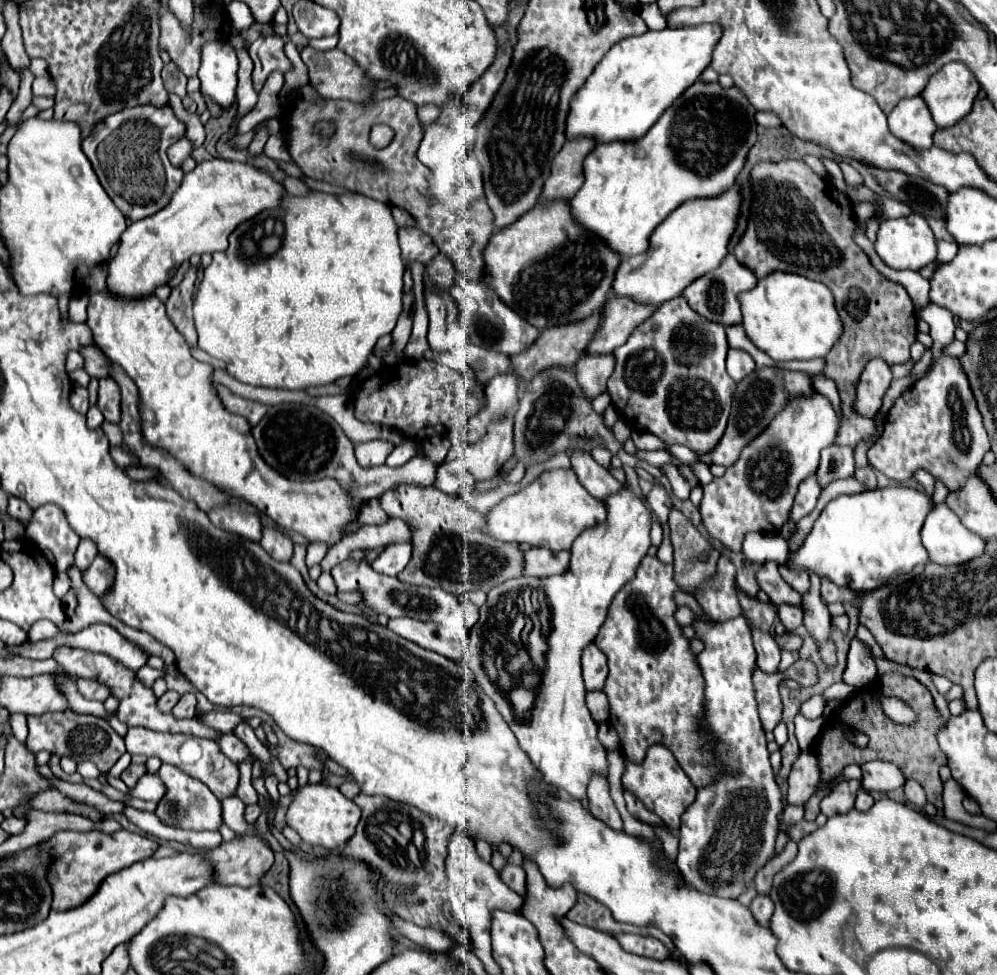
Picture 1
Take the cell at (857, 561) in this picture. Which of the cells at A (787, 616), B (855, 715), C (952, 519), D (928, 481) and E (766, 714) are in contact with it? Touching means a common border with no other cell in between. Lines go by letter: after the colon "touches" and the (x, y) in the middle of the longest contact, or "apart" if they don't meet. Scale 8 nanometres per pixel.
A: apart
B: apart
C: touches (920, 532)
D: touches (927, 494)
E: apart

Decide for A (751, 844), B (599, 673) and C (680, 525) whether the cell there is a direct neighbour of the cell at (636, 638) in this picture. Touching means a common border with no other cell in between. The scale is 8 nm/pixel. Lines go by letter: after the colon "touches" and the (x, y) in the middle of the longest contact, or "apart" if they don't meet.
A: touches (710, 729)
B: touches (606, 662)
C: touches (675, 579)

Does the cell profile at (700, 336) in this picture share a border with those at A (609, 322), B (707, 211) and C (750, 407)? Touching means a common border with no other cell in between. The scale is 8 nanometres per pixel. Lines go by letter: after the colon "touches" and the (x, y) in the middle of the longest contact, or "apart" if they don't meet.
A: touches (635, 328)
B: touches (669, 300)
C: touches (725, 427)

